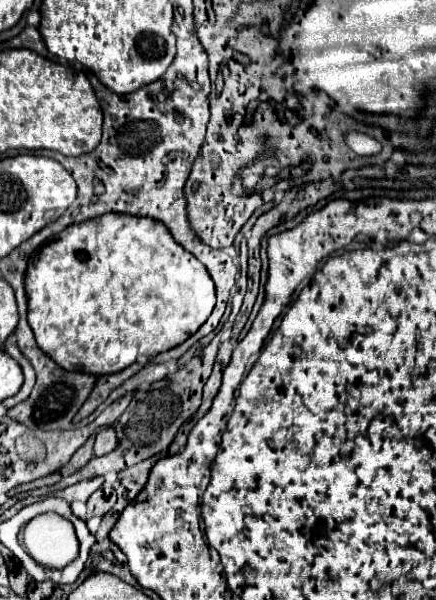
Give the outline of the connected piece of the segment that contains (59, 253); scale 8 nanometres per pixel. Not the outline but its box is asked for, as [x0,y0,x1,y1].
[25,215,215,377]

